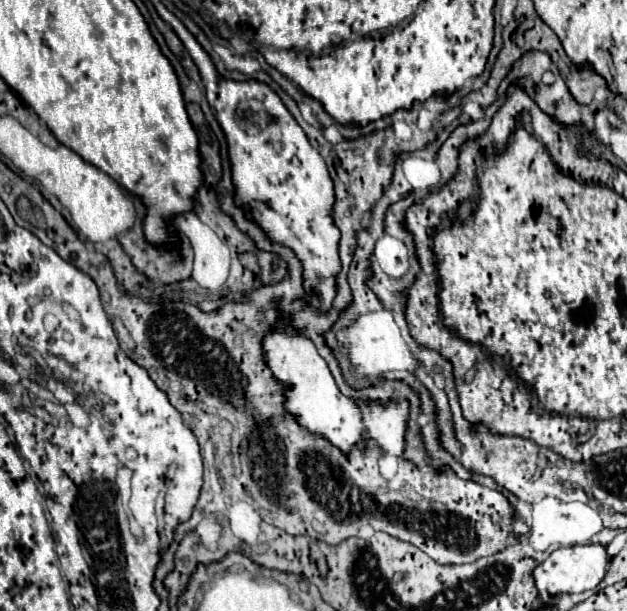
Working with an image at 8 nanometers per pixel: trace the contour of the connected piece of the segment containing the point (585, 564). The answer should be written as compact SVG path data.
M584 544L584 546L570 546L570 548L558 548L554 550L536 570L534 570L534 578L536 578L536 586L540 592L548 592L548 594L574 594L574 592L584 592L584 590L592 590L596 588L608 568L608 554L606 554L606 546L602 544Z

